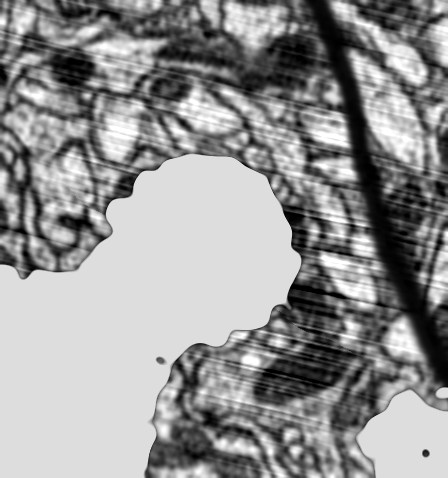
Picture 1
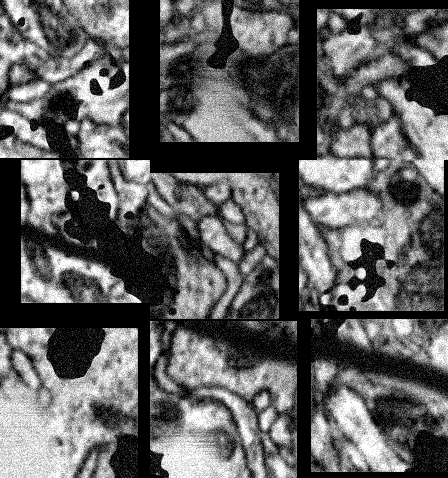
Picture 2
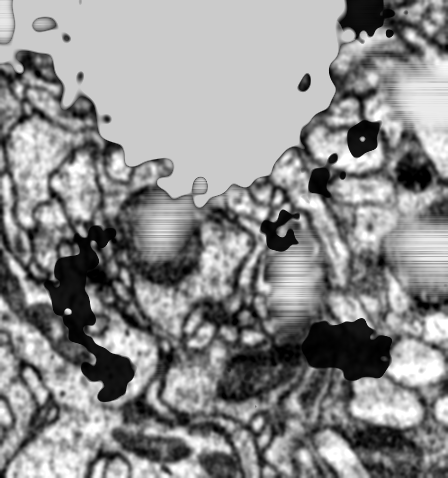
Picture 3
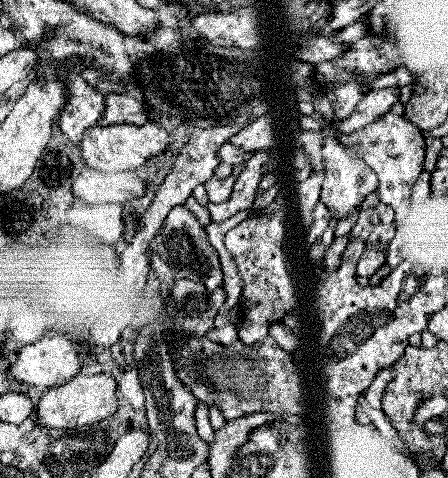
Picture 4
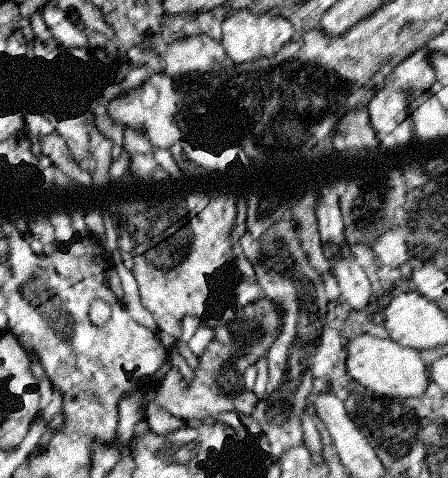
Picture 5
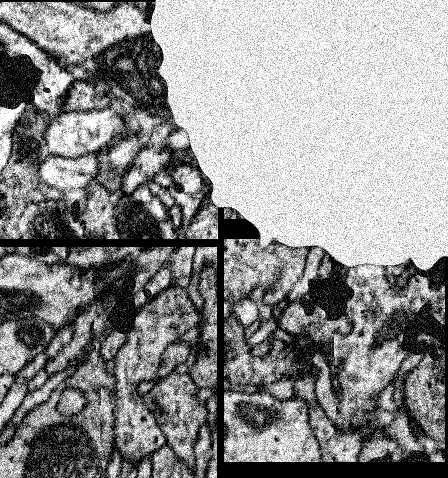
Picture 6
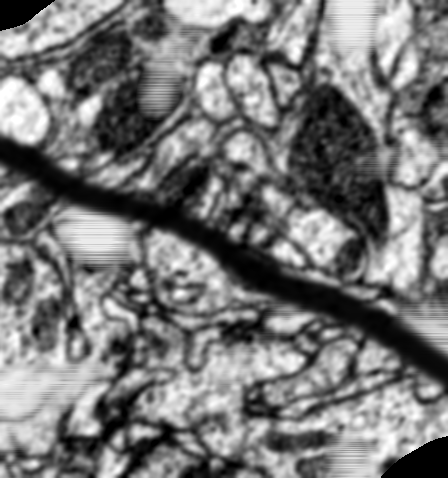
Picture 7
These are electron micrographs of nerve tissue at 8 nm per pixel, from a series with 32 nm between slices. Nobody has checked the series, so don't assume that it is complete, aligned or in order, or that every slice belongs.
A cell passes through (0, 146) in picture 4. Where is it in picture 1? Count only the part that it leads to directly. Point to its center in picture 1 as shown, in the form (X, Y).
(373, 93)

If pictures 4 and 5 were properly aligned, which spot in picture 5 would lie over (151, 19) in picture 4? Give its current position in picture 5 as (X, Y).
(321, 24)

